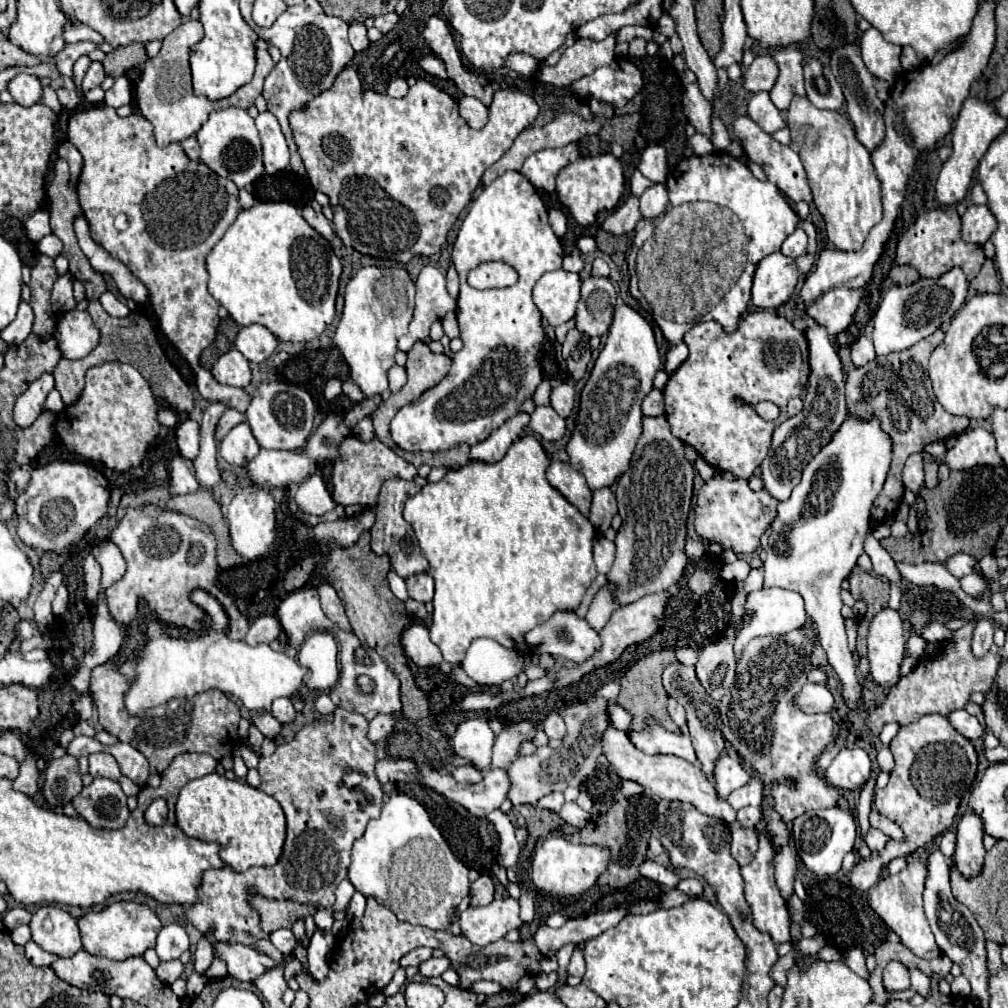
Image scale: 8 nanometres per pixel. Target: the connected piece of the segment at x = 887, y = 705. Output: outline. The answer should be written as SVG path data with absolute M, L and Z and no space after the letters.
M971 621L969 625L957 629L955 637L949 643L945 641L941 645L941 655L939 657L925 659L925 661L917 663L917 667L911 671L911 675L901 677L887 691L883 703L873 707L865 715L865 725L869 727L869 731L875 737L881 733L883 725L887 725L887 723L909 725L909 723L915 723L919 717L923 717L927 713L949 715L949 711L963 709L973 691L981 691L981 693L989 691L989 687L993 683L993 677L997 673L999 661L1001 661L1001 653L999 653L999 647L993 645L985 657L975 659L973 653L971 653L973 629L975 629L975 621Z

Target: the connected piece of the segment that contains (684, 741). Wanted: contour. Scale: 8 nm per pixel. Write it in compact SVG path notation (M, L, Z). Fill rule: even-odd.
M651 721L647 729L643 729L639 733L631 733L629 739L637 749L641 749L647 755L665 753L665 755L681 757L689 763L697 763L697 755L691 745L691 739L687 735L669 733L661 725L657 725L655 721Z

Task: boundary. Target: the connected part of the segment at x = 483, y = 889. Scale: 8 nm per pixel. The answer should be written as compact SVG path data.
M483 873L477 881L471 883L471 889L469 889L471 907L479 907L479 905L485 905L485 903L491 903L493 901L493 893L495 893L495 887L493 887L491 875Z

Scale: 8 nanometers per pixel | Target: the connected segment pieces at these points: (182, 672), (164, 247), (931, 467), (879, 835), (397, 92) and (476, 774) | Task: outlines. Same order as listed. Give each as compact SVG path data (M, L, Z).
M201 591L201 607L213 619L213 625L209 631L191 641L171 639L161 631L159 623L149 623L147 645L141 651L135 681L125 695L125 707L131 715L139 715L143 709L161 705L173 697L191 697L207 689L231 693L251 711L269 711L273 699L291 697L293 693L301 691L305 667L301 667L297 659L273 651L269 645L249 647L243 641L227 639L225 611L221 609L219 601L205 591Z
M101 103L89 109L75 109L69 115L67 139L83 155L83 169L77 183L79 205L85 219L89 221L91 237L107 249L107 253L119 259L147 289L149 303L159 319L159 325L167 339L181 351L191 369L195 371L197 391L207 401L225 401L237 411L245 411L249 395L239 387L221 385L213 379L211 371L200 365L201 351L213 343L219 325L219 303L209 295L205 257L215 243L225 235L229 225L239 213L239 189L231 179L219 177L205 163L191 161L179 143L159 147L153 137L151 123L141 113L119 117L113 107Z
M925 453L923 459L925 459L925 485L927 485L927 489L933 489L939 483L939 479L937 479L937 463L929 453Z
M871 829L869 833L867 833L867 837L865 837L865 843L867 843L867 847L871 849L871 853L875 855L877 851L881 851L881 849L885 849L885 843L889 841L889 835L885 835L883 831L879 831L879 829Z
M393 77L393 79L389 81L387 93L389 93L391 97L403 97L403 95L407 93L407 89L409 89L409 85L407 85L405 79L401 79L401 77Z
M463 765L463 767L457 767L453 773L453 779L457 779L459 783L479 783L483 779L481 771L477 771L473 765Z

